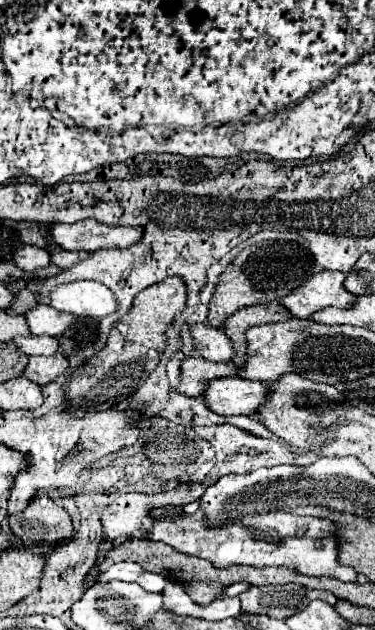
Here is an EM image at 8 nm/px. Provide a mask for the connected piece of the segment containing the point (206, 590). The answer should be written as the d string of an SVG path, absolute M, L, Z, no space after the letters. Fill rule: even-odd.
M194 580L194 582L190 582L190 584L184 584L184 588L186 588L188 596L190 596L196 604L202 604L202 606L204 606L204 604L210 604L210 600L218 598L226 586L220 586L220 584L202 584L202 582Z

